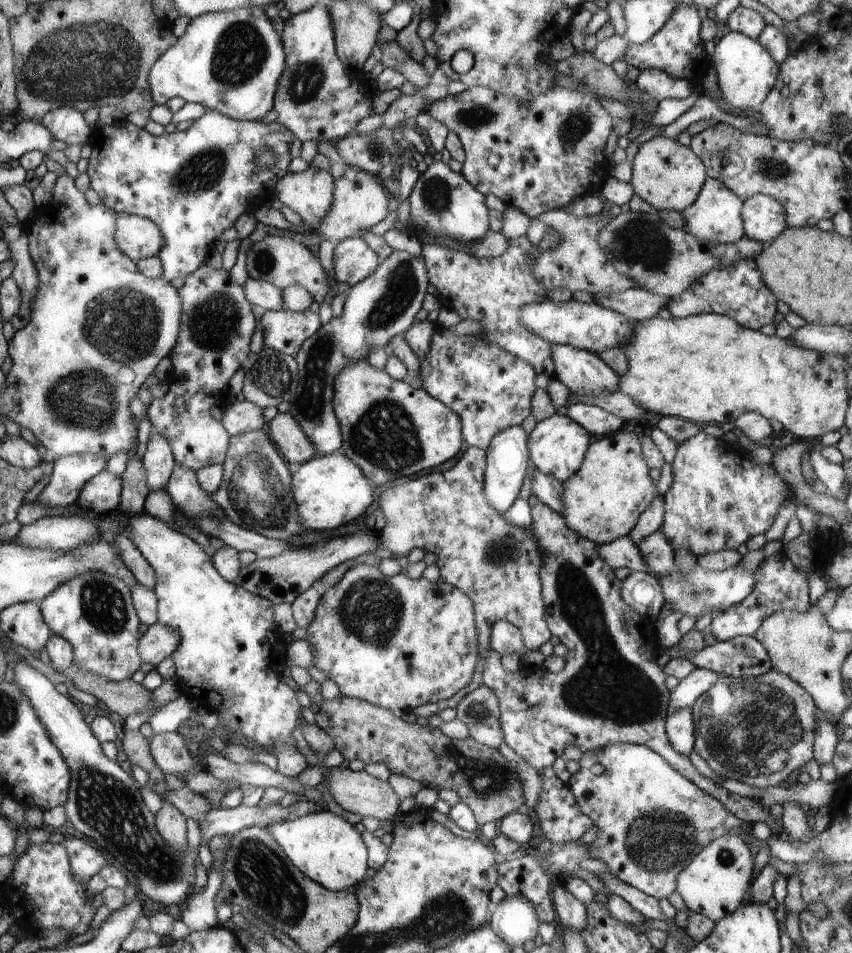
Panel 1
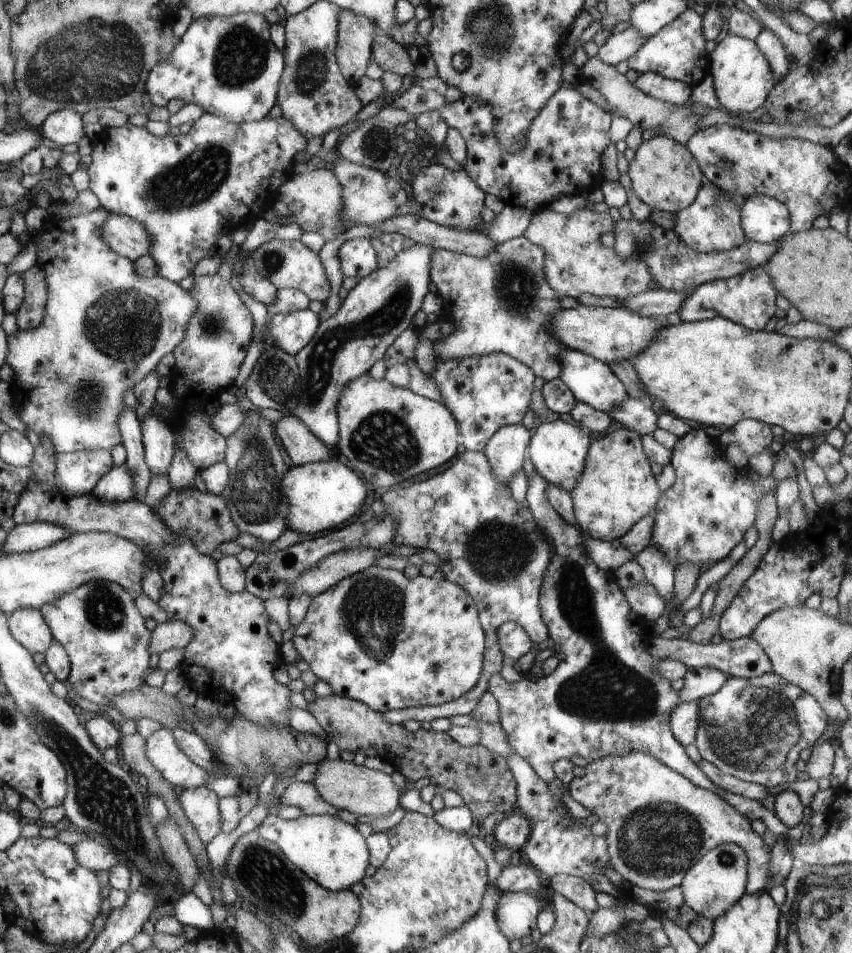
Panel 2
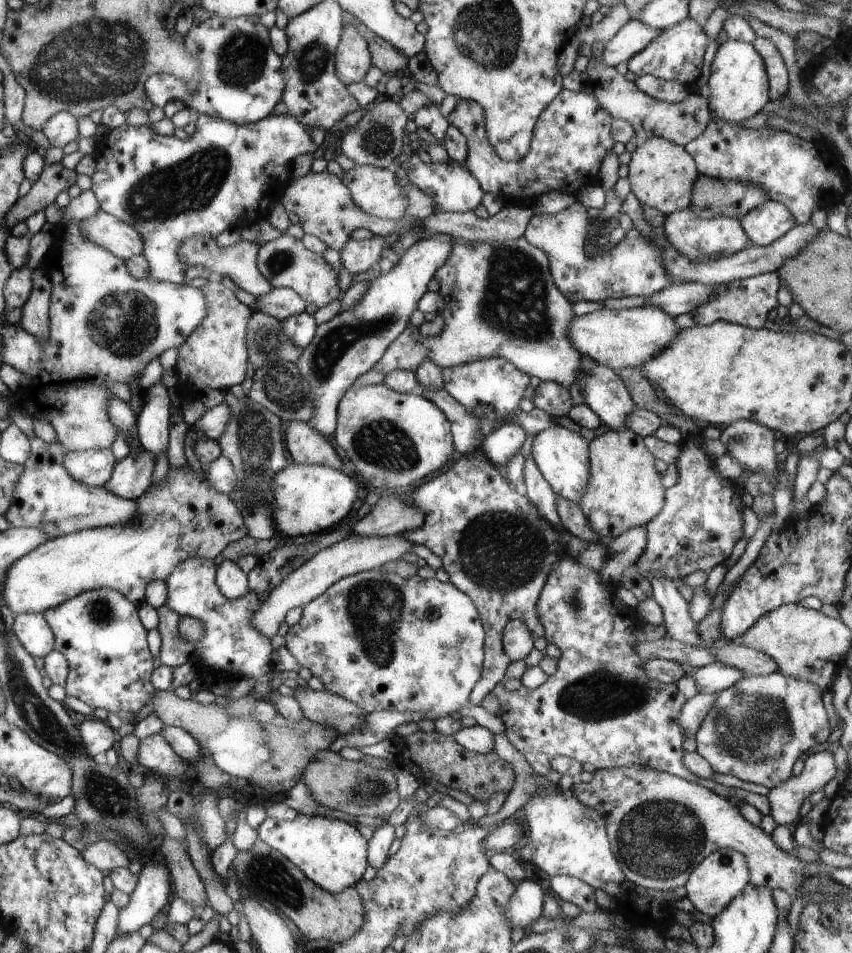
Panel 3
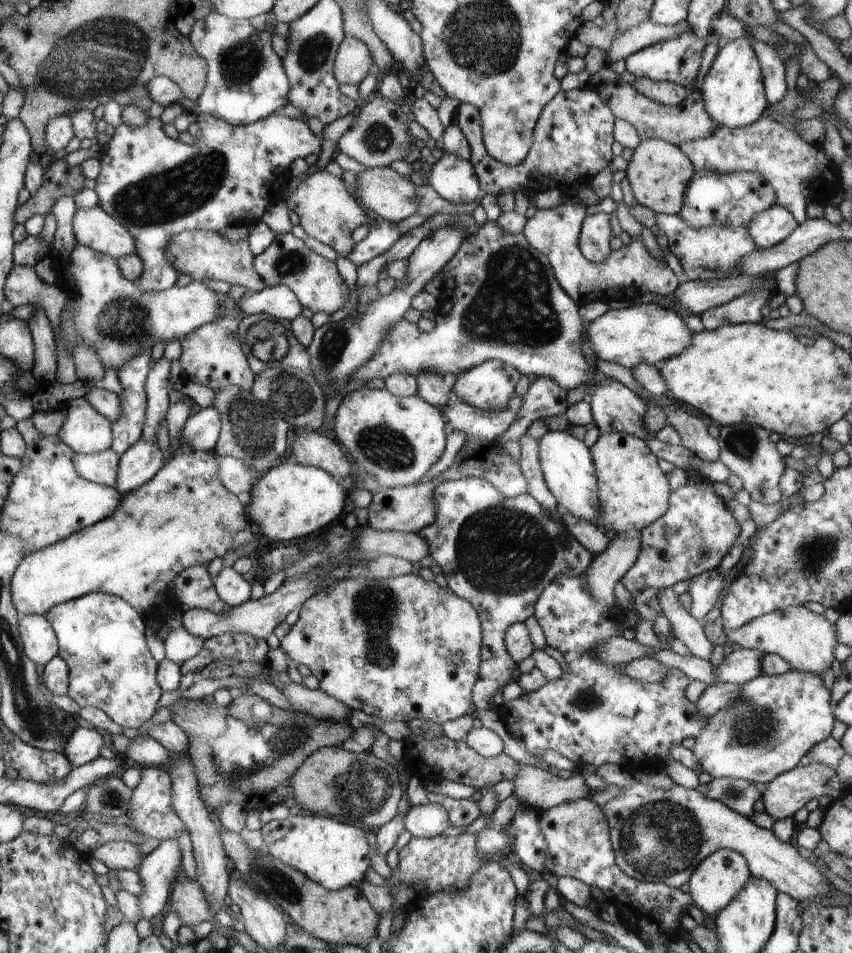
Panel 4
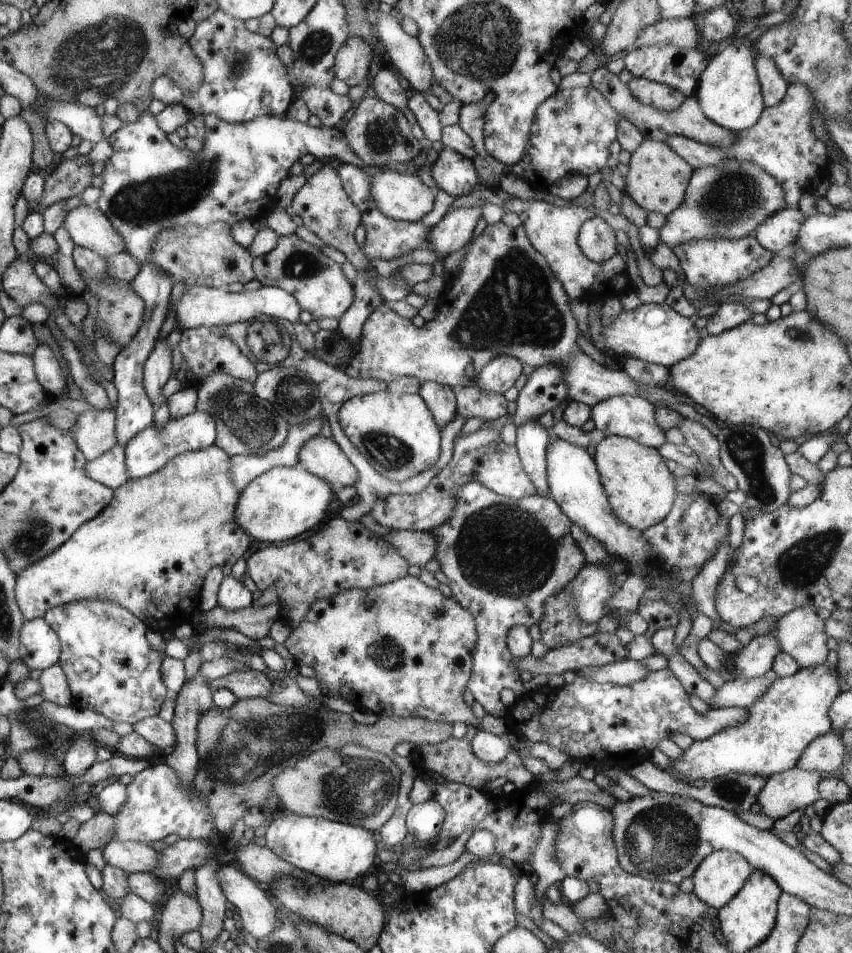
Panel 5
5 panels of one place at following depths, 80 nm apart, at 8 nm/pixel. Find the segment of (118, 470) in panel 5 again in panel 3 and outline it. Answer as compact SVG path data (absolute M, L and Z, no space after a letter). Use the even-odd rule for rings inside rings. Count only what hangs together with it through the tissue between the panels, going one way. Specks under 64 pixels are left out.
M88 449L68 451L64 464L79 483L103 487L111 478L116 461L117 458L110 449Z

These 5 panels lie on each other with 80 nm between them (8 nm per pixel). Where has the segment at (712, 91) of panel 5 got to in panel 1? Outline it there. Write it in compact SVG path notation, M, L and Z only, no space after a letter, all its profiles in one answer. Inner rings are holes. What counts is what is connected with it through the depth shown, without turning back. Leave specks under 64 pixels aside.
M724 30L715 45L710 60L711 66L716 70L721 98L724 98L732 109L758 110L778 80L780 65L756 39L736 31Z

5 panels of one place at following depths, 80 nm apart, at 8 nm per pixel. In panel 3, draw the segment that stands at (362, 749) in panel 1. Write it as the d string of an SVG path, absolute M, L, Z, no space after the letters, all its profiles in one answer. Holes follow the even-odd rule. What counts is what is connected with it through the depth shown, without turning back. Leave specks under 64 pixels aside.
M298 686L294 690L294 697L308 720L332 727L341 735L358 728L366 719L363 709L344 697L326 690L315 691L310 687ZM394 730L389 738L398 749L395 758L398 766L402 767L402 770L410 772L422 784L427 783L427 780L433 783L438 782L438 784L444 784L452 790L466 792L477 801L488 800L493 792L500 790L509 793L515 782L515 771L503 757L496 753L488 753L487 755L474 753L461 745L452 735L443 735L438 731L425 733L419 730L403 737Z

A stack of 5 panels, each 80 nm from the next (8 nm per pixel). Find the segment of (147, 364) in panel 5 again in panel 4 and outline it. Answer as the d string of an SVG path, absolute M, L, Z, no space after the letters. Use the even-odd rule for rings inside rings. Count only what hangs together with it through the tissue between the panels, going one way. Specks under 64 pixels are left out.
M164 356L149 362L149 371L145 380L147 409L142 437L152 442L156 441L158 424L167 416L169 392L172 390L168 381L170 363Z

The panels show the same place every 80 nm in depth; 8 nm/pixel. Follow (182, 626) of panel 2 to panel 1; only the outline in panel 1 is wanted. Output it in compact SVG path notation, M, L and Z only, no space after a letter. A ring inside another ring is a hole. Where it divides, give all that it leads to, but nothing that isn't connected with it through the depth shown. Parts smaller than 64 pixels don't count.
M154 623L139 640L138 651L144 662L157 665L181 645L181 634L164 623Z

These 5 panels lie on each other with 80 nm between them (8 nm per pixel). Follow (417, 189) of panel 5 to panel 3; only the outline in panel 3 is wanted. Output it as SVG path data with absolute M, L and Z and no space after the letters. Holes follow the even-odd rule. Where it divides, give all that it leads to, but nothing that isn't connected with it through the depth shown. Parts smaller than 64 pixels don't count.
M356 165L345 171L341 179L364 212L391 221L407 215L407 192L392 168Z

